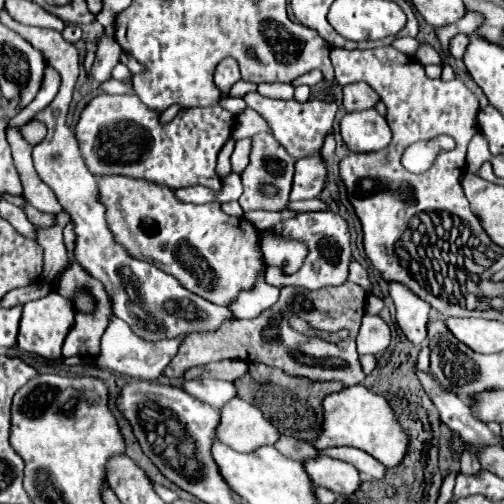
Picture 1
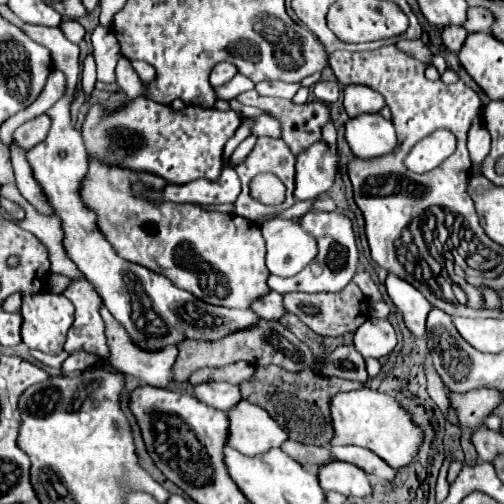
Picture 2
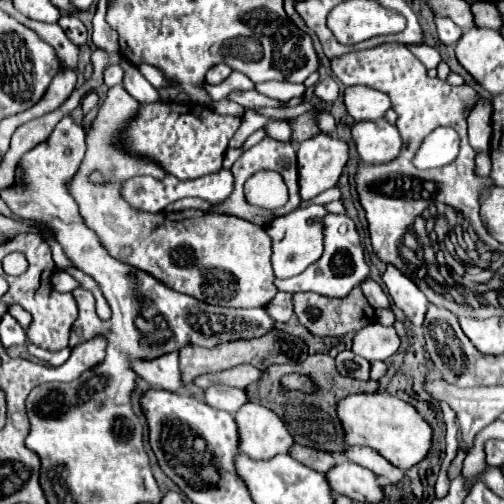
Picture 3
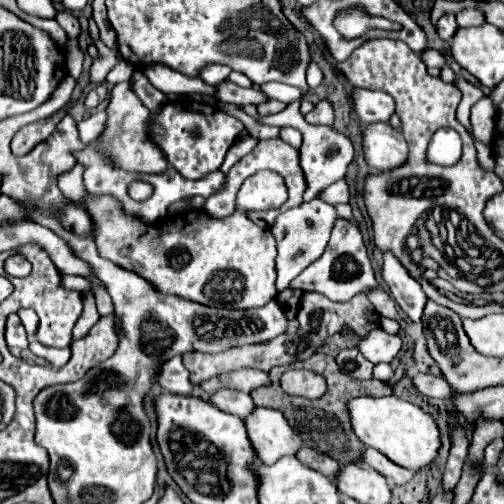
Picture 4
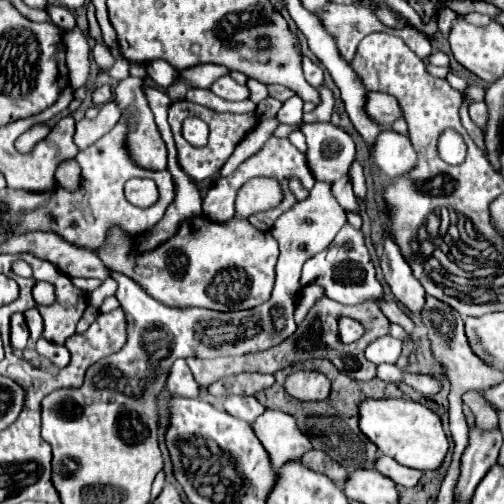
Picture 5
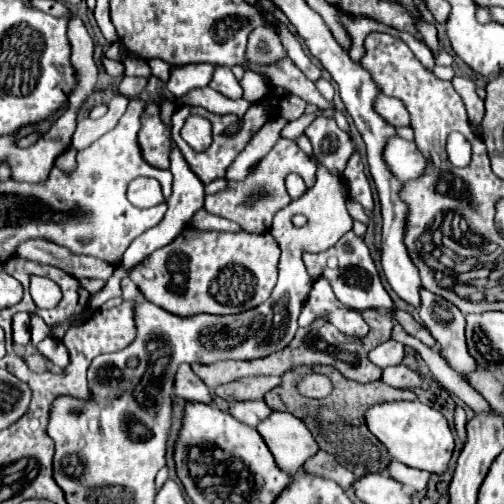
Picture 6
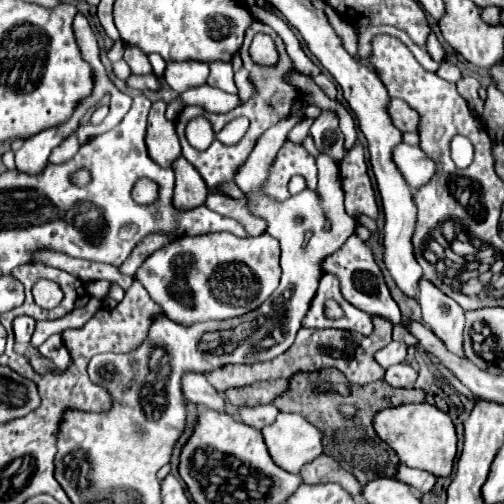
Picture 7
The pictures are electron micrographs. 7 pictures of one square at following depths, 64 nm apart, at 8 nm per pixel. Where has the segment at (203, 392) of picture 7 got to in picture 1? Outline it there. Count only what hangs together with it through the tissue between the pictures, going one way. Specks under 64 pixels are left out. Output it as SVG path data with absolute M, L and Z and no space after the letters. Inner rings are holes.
M113 316L112 324L108 324L108 328L102 336L102 346L100 346L100 354L96 358L96 366L132 376L136 380L156 380L162 376L166 364L172 360L172 356L176 354L180 342L184 338L186 336L178 336L172 340L160 340L160 342L148 342L148 340L136 336L124 320Z

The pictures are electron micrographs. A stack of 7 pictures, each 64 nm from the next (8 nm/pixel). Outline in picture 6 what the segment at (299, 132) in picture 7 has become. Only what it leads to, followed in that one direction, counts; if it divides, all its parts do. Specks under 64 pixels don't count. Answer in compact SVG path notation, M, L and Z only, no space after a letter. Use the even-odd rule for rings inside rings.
M312 112L312 114L302 114L298 120L288 122L288 124L284 126L284 130L282 130L282 138L294 140L296 136L300 136L300 134L306 130L306 126L308 126L314 118L316 118L316 112Z

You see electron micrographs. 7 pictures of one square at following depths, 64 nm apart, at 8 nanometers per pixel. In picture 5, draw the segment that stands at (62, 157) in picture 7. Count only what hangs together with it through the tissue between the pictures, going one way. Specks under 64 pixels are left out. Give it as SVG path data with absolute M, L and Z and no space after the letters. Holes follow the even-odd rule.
M70 160L70 164L62 164L56 170L56 182L60 188L68 190L68 192L76 192L76 188L80 186L80 166L78 162Z

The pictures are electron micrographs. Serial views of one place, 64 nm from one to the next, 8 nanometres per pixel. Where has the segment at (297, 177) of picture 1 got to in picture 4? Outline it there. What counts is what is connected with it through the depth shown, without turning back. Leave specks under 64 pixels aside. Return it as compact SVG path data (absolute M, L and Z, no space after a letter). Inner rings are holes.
M292 102L286 106L286 110L278 112L278 114L272 114L261 117L257 112L256 106L244 106L246 114L253 116L254 119L262 125L284 127L290 126L298 128L304 136L304 142L300 146L300 166L304 170L304 180L306 180L306 192L304 192L304 202L310 202L314 196L318 196L322 190L326 190L330 184L334 184L336 180L342 180L346 170L348 170L348 164L352 162L354 158L354 148L350 144L350 140L336 132L334 128L328 128L328 126L312 126L308 124L304 118L300 118L298 114L298 104Z

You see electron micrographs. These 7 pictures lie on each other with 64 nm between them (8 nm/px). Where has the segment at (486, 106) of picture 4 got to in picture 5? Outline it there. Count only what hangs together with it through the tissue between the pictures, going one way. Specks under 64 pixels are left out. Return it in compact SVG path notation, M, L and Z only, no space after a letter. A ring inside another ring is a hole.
M486 102L470 104L470 118L484 132L486 126L488 126L488 108L486 108Z

